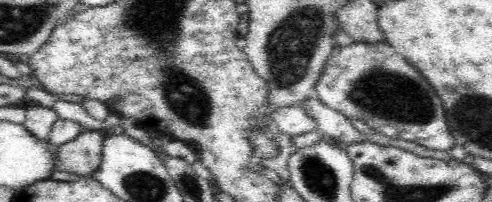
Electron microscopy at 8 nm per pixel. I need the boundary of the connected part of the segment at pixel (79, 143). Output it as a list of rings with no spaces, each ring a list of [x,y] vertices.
[[[83,130],[77,138],[56,150],[55,170],[90,177],[101,163],[104,136]]]

